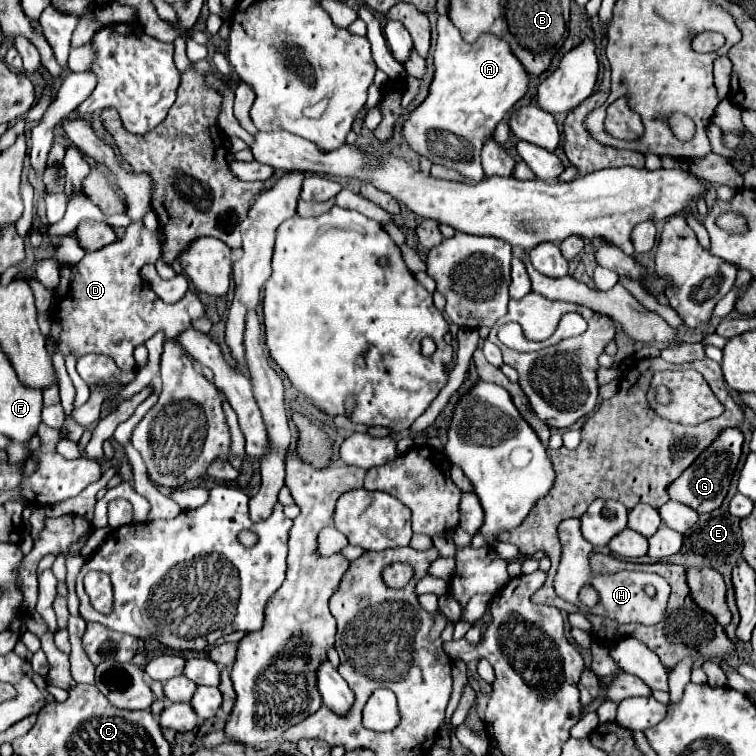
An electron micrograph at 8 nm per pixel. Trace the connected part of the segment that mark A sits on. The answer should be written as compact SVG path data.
M439 17L437 33L439 37L437 37L437 49L435 49L435 77L429 87L427 99L403 123L403 137L413 147L415 153L431 159L433 163L459 171L465 179L481 181L485 177L481 169L481 157L479 157L481 147L485 139L493 135L495 125L527 93L531 75L525 71L521 61L513 55L509 43L505 43L495 35L481 35L475 43L467 43L449 17Z

